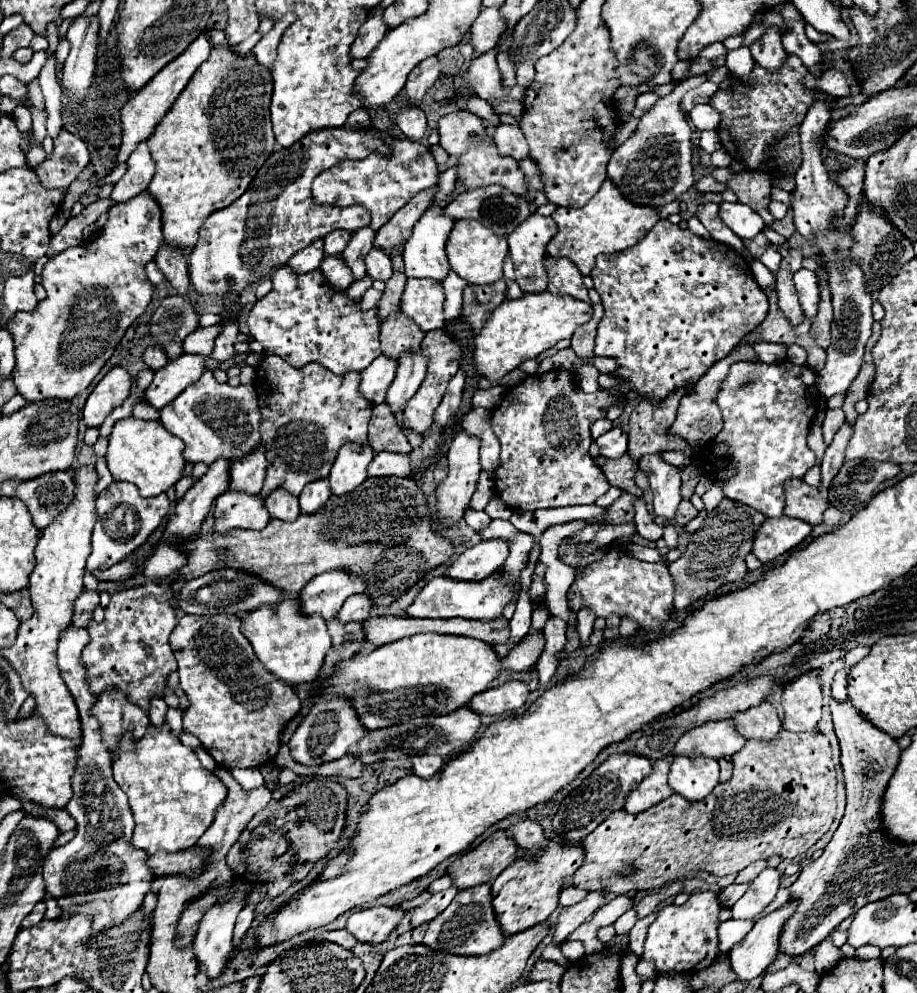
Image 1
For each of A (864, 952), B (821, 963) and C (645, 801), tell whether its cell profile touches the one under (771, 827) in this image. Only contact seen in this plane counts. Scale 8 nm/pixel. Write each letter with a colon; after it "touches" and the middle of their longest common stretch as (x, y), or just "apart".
A: apart
B: apart
C: touches (647, 807)

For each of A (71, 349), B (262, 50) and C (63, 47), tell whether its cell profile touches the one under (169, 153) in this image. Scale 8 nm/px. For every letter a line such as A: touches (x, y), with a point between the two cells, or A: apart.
A: touches (160, 214)
B: touches (262, 66)
C: apart

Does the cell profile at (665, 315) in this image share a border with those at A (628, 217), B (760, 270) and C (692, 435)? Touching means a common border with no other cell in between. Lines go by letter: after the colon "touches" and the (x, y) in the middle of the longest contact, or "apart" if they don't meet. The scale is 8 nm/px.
A: touches (621, 249)
B: touches (756, 280)
C: touches (712, 364)

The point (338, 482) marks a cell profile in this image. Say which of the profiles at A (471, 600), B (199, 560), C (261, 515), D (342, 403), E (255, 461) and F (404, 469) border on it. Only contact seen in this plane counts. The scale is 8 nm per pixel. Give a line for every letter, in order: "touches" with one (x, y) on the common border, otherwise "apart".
A: apart
B: touches (349, 491)
C: apart
D: touches (339, 451)
E: apart
F: touches (368, 465)

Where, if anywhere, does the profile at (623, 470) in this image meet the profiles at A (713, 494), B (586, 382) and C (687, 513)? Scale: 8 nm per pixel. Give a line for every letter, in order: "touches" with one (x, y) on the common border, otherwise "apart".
A: apart
B: apart
C: apart

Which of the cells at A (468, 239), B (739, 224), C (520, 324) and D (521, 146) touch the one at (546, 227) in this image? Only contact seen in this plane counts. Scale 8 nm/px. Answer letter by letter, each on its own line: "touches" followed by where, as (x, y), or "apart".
A: touches (507, 244)
B: apart
C: touches (535, 291)
D: apart

